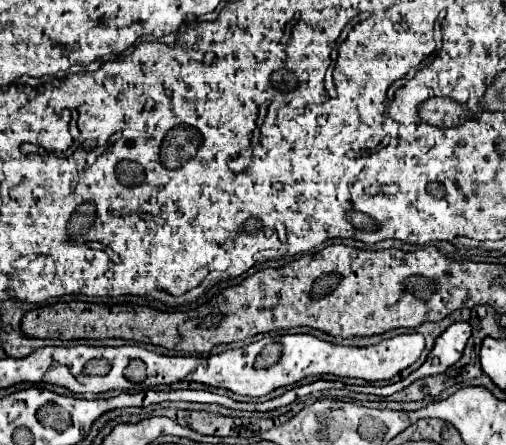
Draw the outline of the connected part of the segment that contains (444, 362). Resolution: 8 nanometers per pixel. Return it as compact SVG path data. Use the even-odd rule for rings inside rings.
M460 321L460 323L452 323L434 343L434 349L430 351L426 363L412 371L406 379L398 381L398 383L392 383L392 385L384 385L384 387L376 387L376 385L368 385L368 387L362 387L366 393L374 393L374 395L382 395L382 397L388 397L404 387L408 387L410 383L422 379L422 377L428 377L428 375L440 375L444 373L448 367L452 367L460 357L462 357L462 351L466 347L466 341L470 339L472 335L472 327L470 323L466 321Z

